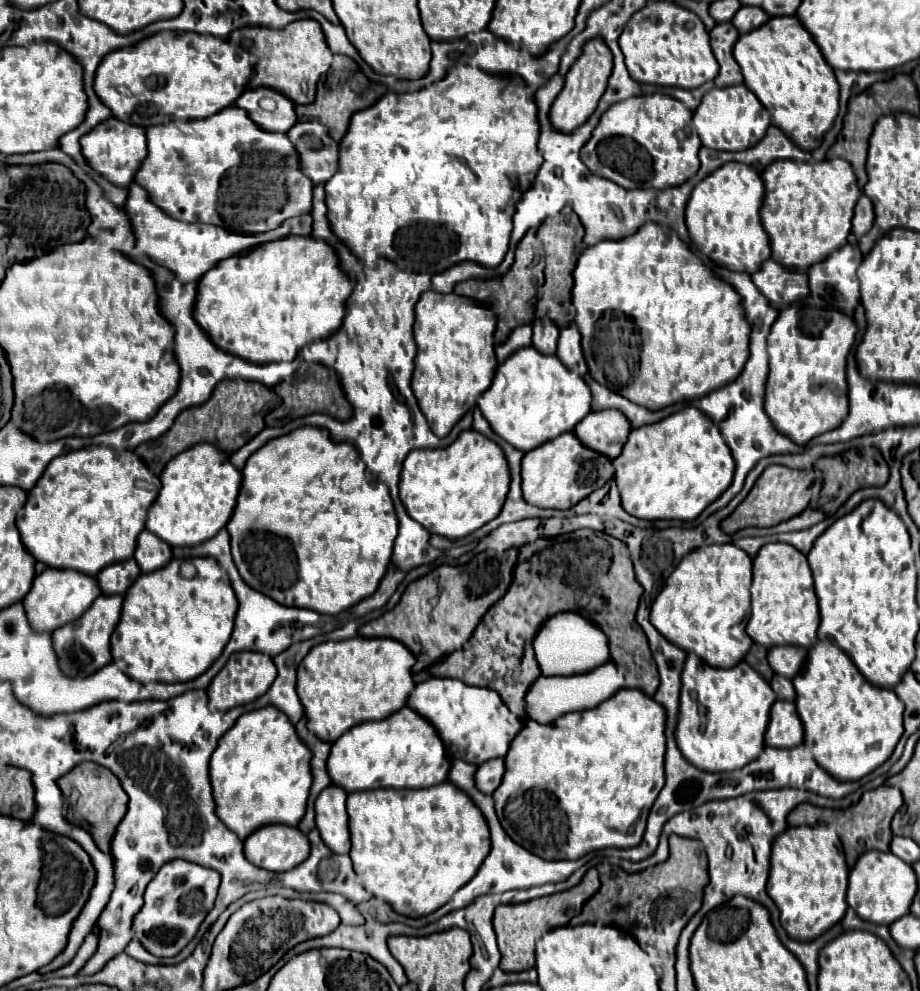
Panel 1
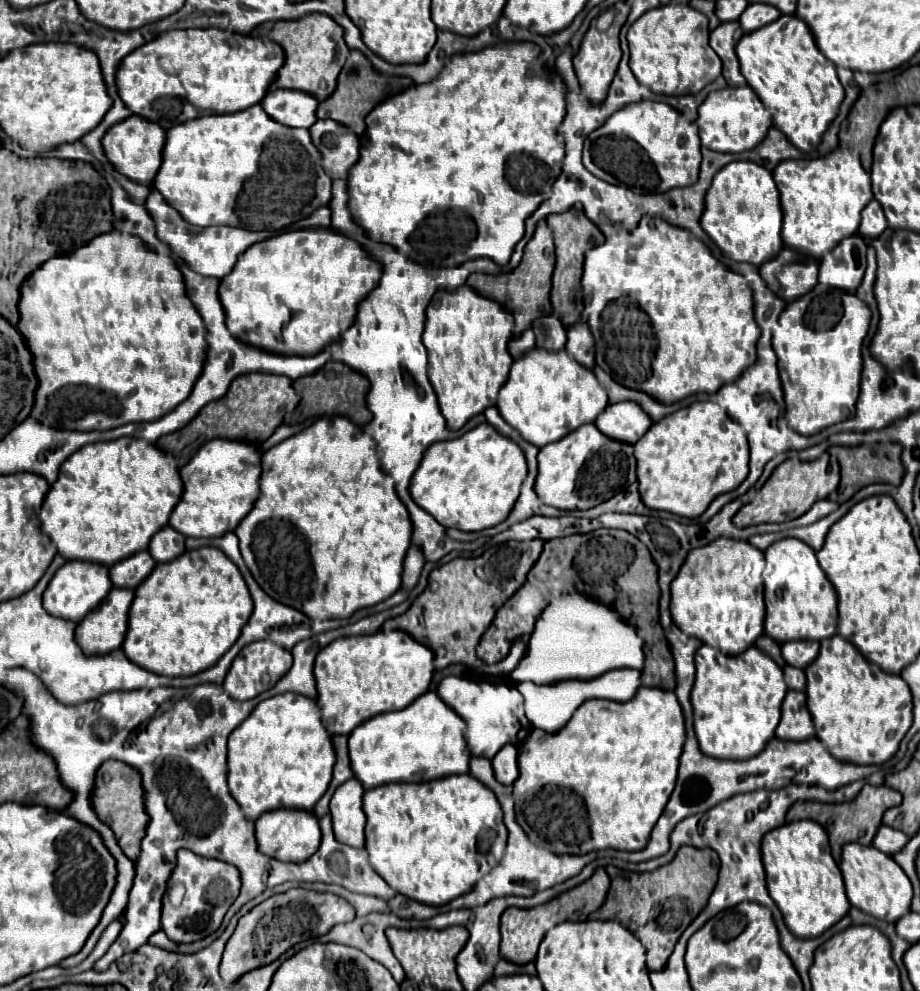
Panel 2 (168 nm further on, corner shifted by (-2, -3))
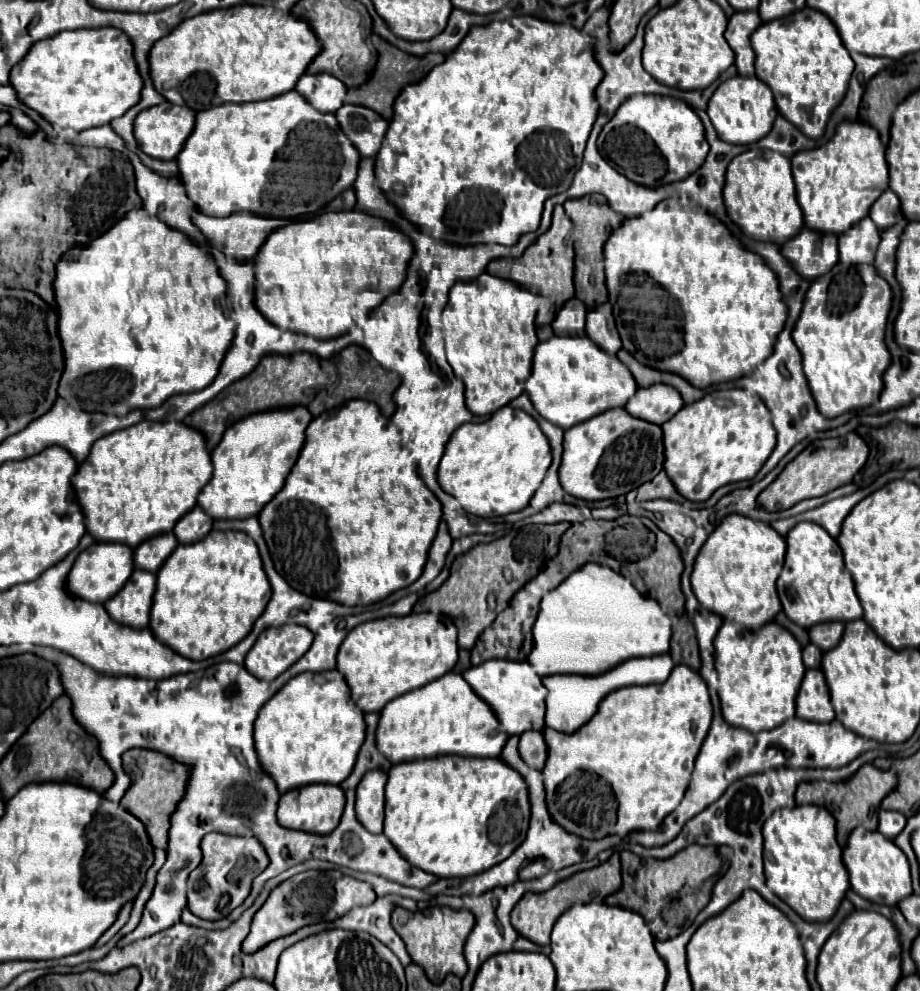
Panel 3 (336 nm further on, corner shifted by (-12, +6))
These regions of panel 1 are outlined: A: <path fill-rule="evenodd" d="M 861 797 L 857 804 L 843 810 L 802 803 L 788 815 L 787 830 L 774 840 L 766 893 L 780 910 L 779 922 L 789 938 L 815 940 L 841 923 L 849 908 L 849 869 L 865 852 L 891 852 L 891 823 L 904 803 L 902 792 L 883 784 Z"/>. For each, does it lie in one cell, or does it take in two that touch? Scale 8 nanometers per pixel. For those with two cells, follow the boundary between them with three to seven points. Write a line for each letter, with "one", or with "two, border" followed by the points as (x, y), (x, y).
A: two, border (789, 827), (818, 824), (830, 827), (841, 841), (849, 868)

